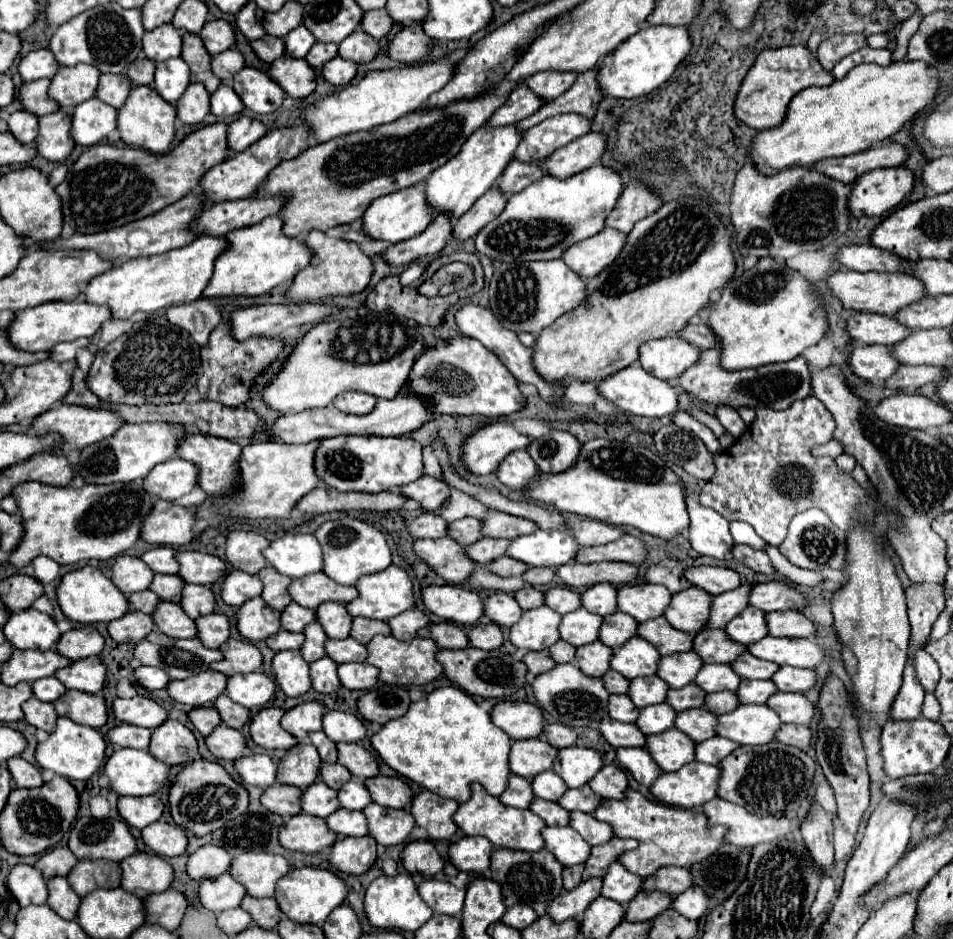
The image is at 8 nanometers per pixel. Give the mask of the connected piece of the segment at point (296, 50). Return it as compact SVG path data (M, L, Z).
M300 24L284 38L284 42L286 42L286 54L294 58L304 58L308 50L314 46L316 38L312 36L312 32L308 32L308 28L304 28L304 24Z

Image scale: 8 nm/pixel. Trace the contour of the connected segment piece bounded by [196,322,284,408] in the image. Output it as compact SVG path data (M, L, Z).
M220 322L218 328L210 334L206 350L202 350L202 376L196 382L196 390L202 400L214 400L224 406L236 408L248 400L248 388L252 380L282 352L284 344L272 338L248 338L238 342L228 332L230 324Z

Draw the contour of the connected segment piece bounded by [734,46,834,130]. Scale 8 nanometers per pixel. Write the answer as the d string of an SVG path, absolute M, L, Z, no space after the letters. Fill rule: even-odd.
M784 46L776 50L762 50L752 68L748 70L748 76L740 84L734 114L740 122L748 124L754 130L774 128L784 120L788 102L800 90L810 86L830 86L832 82L834 76L820 66L816 56L806 46Z

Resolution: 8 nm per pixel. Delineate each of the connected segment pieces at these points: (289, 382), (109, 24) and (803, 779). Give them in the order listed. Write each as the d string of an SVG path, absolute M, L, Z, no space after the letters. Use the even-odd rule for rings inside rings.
M388 316L388 326L392 328L392 336L388 340L386 336L386 350L384 360L380 362L368 362L368 364L356 364L356 362L344 362L336 358L334 354L334 340L340 330L340 322L320 322L312 330L304 334L304 338L298 340L286 362L282 364L280 372L264 386L262 390L262 402L270 406L272 410L286 414L286 412L302 412L308 408L324 408L328 406L340 392L358 390L372 394L376 398L394 398L398 390L406 384L408 372L412 368L414 358L426 348L426 344L420 340L420 334L416 328L396 316Z
M108 2L108 18L106 18L106 6L96 6L64 22L54 32L50 40L50 50L54 52L56 60L62 66L76 66L80 62L86 62L86 64L94 64L100 72L122 74L126 72L124 66L128 68L128 64L132 64L136 58L144 54L140 48L142 36L144 36L142 10L136 8L126 10L116 2Z
M770 742L766 746L756 748L740 746L736 752L732 752L728 758L720 762L720 768L722 768L718 788L720 798L732 804L740 804L742 808L758 816L784 816L784 812L792 804L798 804L802 798L810 794L816 764L800 748Z

